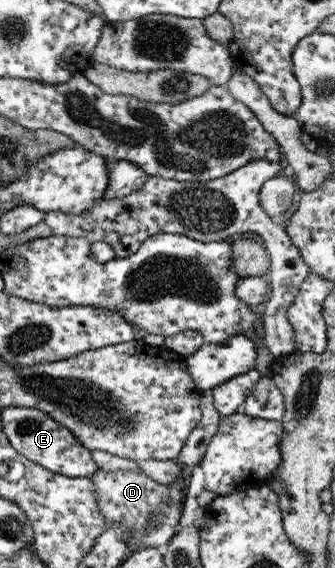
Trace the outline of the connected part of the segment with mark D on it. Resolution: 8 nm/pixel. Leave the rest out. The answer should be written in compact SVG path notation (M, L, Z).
M98 468L92 475L92 480L95 484L97 505L105 518L106 529L112 523L122 525L127 532L127 543L131 550L166 548L170 537L178 532L188 478L181 476L175 484L166 486L150 478L141 469L106 472Z

